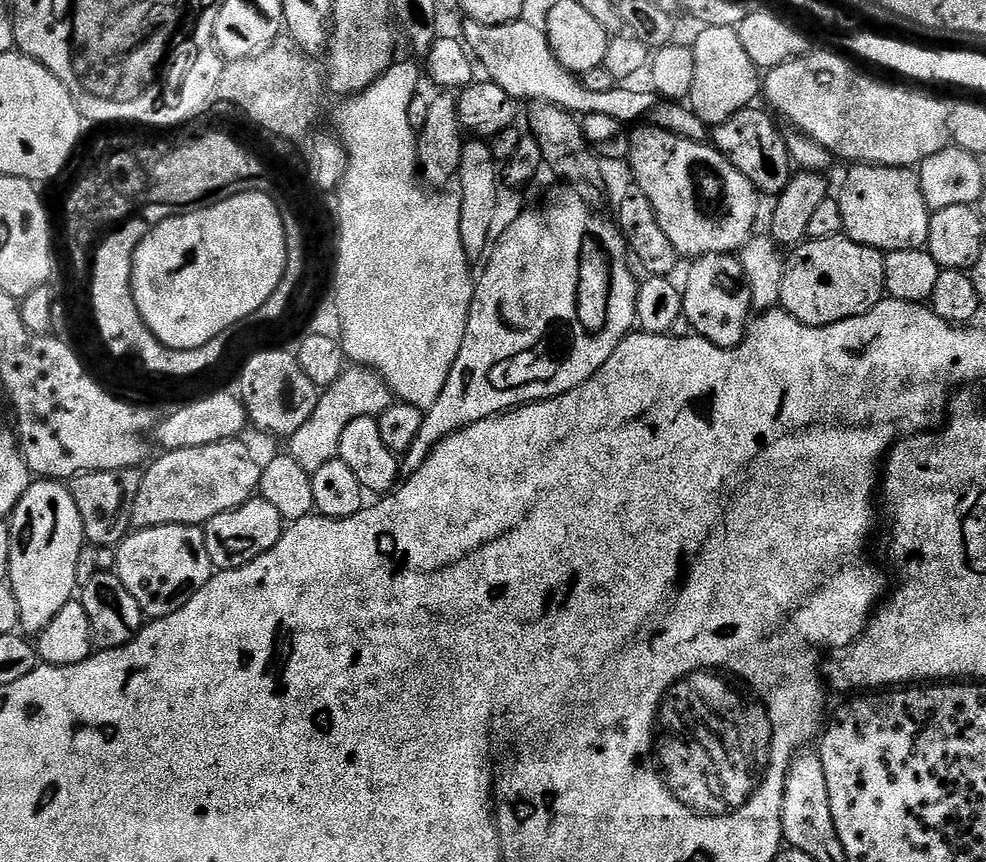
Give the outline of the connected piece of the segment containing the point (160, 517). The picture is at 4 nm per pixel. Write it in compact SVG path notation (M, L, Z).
M237 438L214 442L210 446L179 448L173 452L165 451L160 454L164 456L158 457L156 461L153 459L140 477L132 528L171 524L203 526L210 518L226 514L226 510L234 510L253 499L260 486L262 464L248 453L242 441Z

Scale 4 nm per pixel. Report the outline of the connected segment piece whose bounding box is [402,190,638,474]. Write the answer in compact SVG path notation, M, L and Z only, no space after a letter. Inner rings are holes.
M568 191L572 192L558 193L545 208L532 208L529 212L522 213L501 234L500 241L498 241L498 236L495 243L491 245L490 255L487 257L488 265L485 266L484 273L481 276L479 273L478 279L475 281L476 293L472 295L470 318L466 322L466 338L462 338L462 350L458 350L458 362L454 362L454 370L450 370L450 378L446 378L446 386L442 386L442 394L438 394L438 402L434 402L434 406L425 411L422 430L418 430L418 438L414 438L414 446L410 446L410 450L403 453L402 468L405 473L417 472L422 466L422 462L426 462L432 449L437 444L441 444L446 436L468 428L474 422L491 416L499 416L526 404L534 404L537 400L549 400L582 386L582 382L589 380L608 361L610 354L614 354L614 350L618 350L618 346L627 338L628 333L636 328L638 280L637 277L632 277L632 272L628 269L630 260L626 255L624 236L609 217L608 221L606 217L592 212L591 206L576 193L579 191Z

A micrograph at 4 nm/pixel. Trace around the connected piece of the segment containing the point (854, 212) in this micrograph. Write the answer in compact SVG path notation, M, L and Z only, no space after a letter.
M857 163L844 180L844 189L838 193L842 206L843 235L849 240L878 249L885 254L894 250L914 250L924 248L928 242L928 222L930 213L926 198L922 198L919 175L912 168L881 168L871 164Z

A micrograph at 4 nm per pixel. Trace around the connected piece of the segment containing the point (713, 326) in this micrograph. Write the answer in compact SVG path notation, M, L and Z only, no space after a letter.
M731 253L704 255L691 264L682 291L684 316L690 320L693 333L716 348L736 348L744 340L752 312L752 291L744 279L739 259Z

